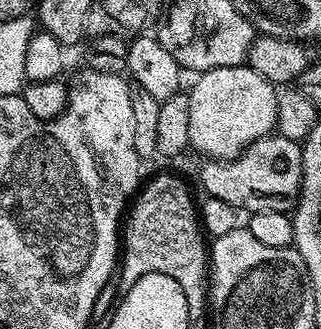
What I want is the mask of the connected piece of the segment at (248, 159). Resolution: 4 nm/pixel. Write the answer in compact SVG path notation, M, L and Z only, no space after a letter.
M269 135L258 139L249 149L230 161L217 163L211 159L205 160L205 165L200 169L200 185L207 196L222 199L222 203L230 203L230 207L249 214L258 211L291 214L300 197L303 162L301 142Z

